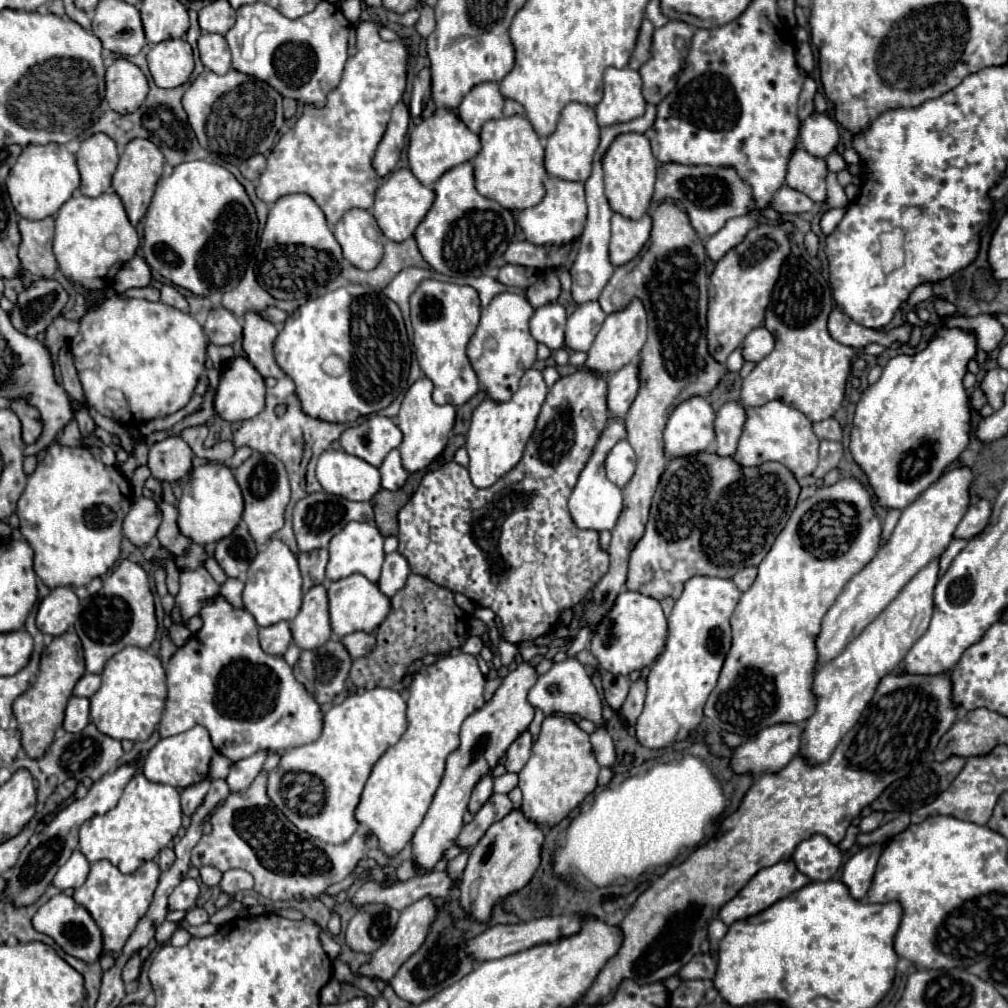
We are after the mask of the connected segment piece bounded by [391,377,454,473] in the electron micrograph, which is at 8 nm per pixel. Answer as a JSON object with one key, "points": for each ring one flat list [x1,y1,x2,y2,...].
{"points":[[424,377,408,389,408,393,404,395,400,413,391,419,400,427,402,435,404,435,404,439,398,447,402,461,404,461,404,469,408,469,408,473,416,473,416,471,428,467,444,451,444,447,448,443,448,435,454,427,454,407,436,405,432,401,432,381,428,381]]}

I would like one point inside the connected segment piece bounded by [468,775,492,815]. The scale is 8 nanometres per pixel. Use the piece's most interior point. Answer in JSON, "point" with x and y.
{"point":[482,791]}

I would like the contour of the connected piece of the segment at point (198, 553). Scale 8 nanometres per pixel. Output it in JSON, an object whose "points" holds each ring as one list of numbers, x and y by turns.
{"points":[[192,543,182,555,174,557,174,563,180,571,188,571,188,569,198,569,200,565,204,565,206,559,208,559,208,555,206,555,204,547]]}

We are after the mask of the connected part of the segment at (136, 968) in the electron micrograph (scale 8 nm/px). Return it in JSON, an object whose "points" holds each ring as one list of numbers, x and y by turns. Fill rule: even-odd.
{"points":[[134,953,134,955,130,957,130,961,126,963,126,967,122,969,122,981,124,981,126,985,132,985,132,983,138,979,138,975,140,975,140,965,142,965,142,961,140,961,138,953]]}

